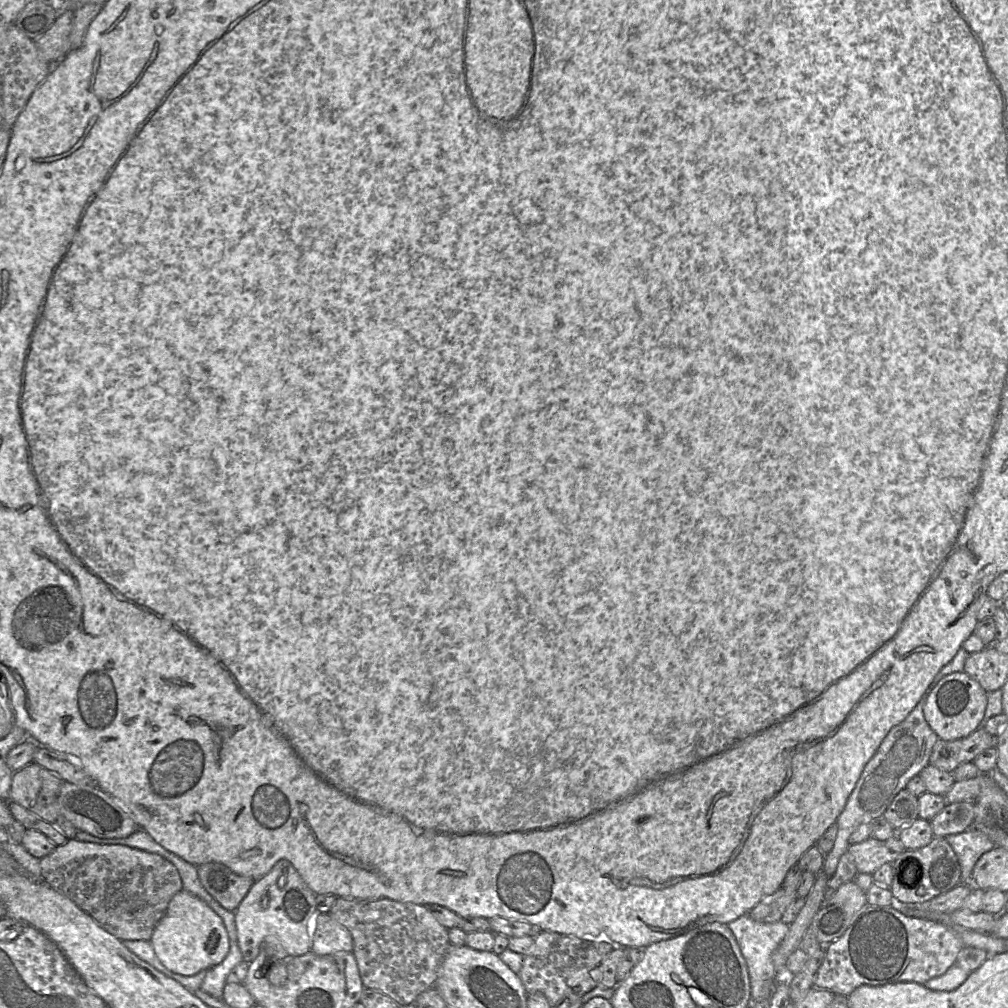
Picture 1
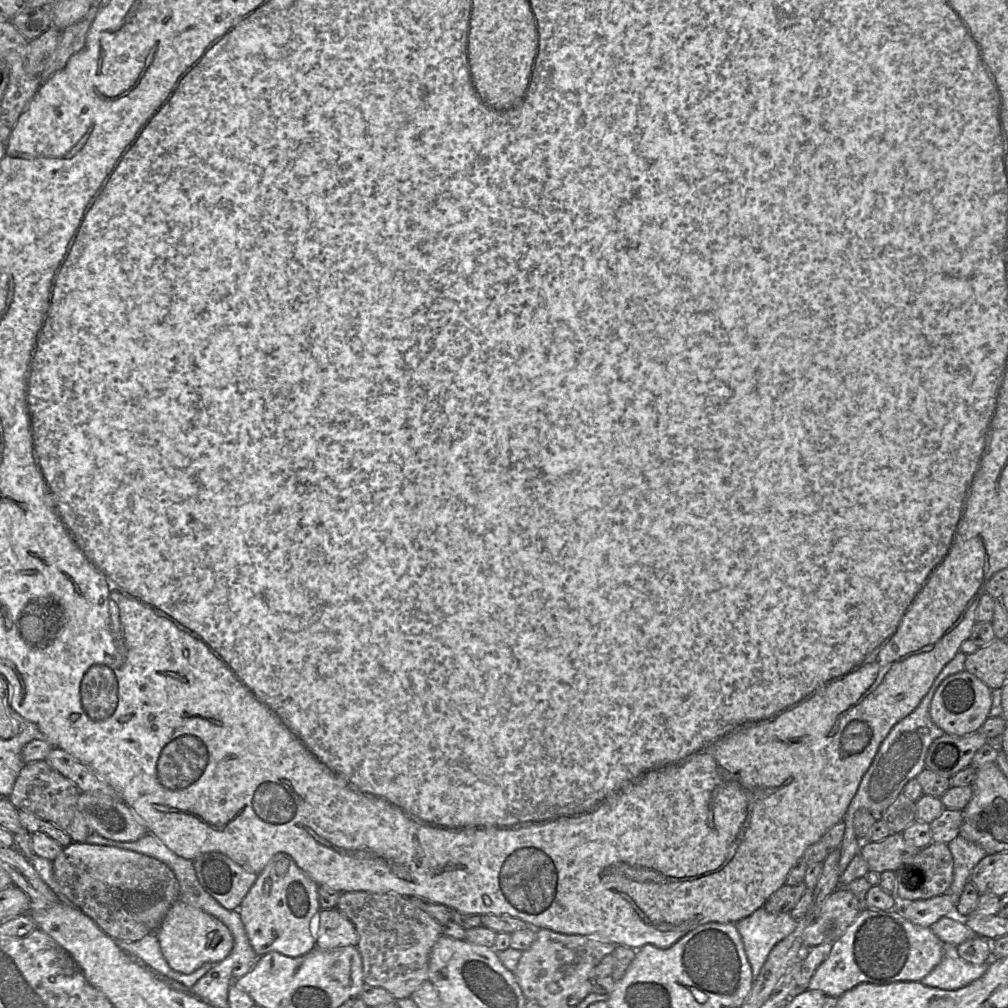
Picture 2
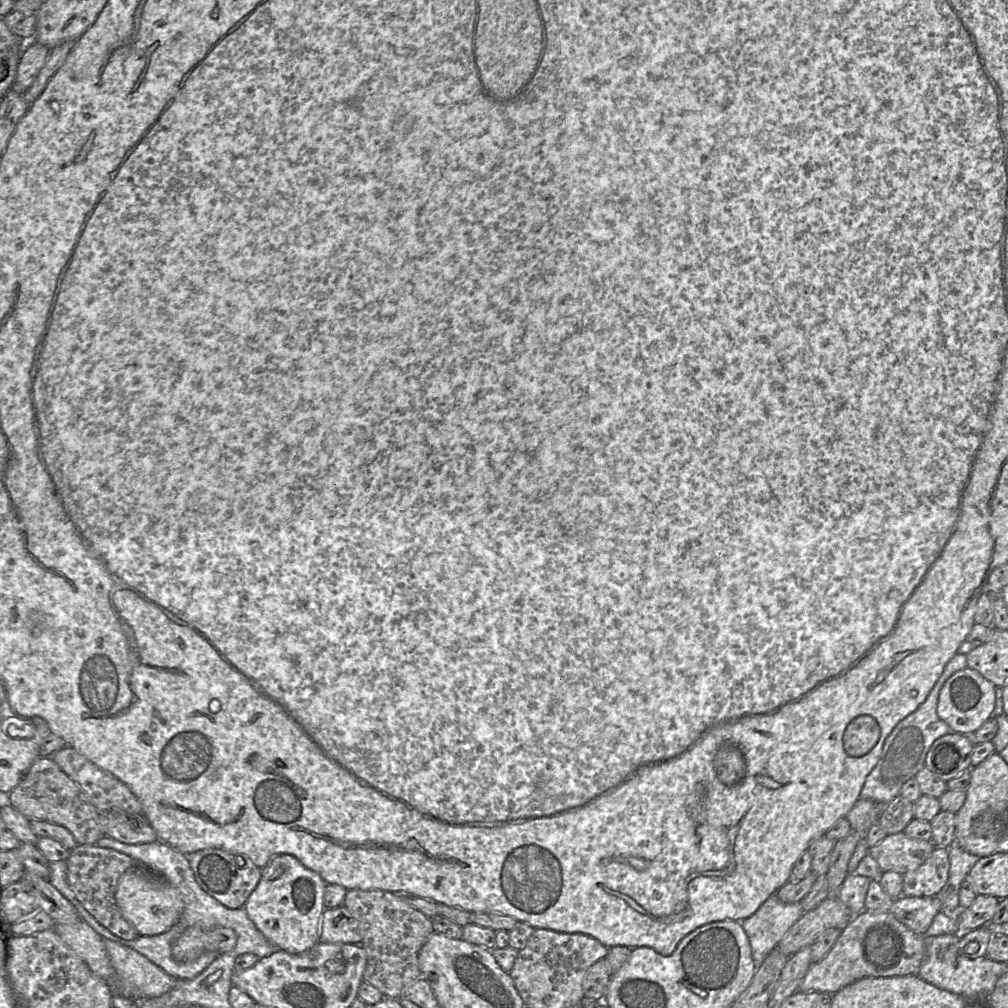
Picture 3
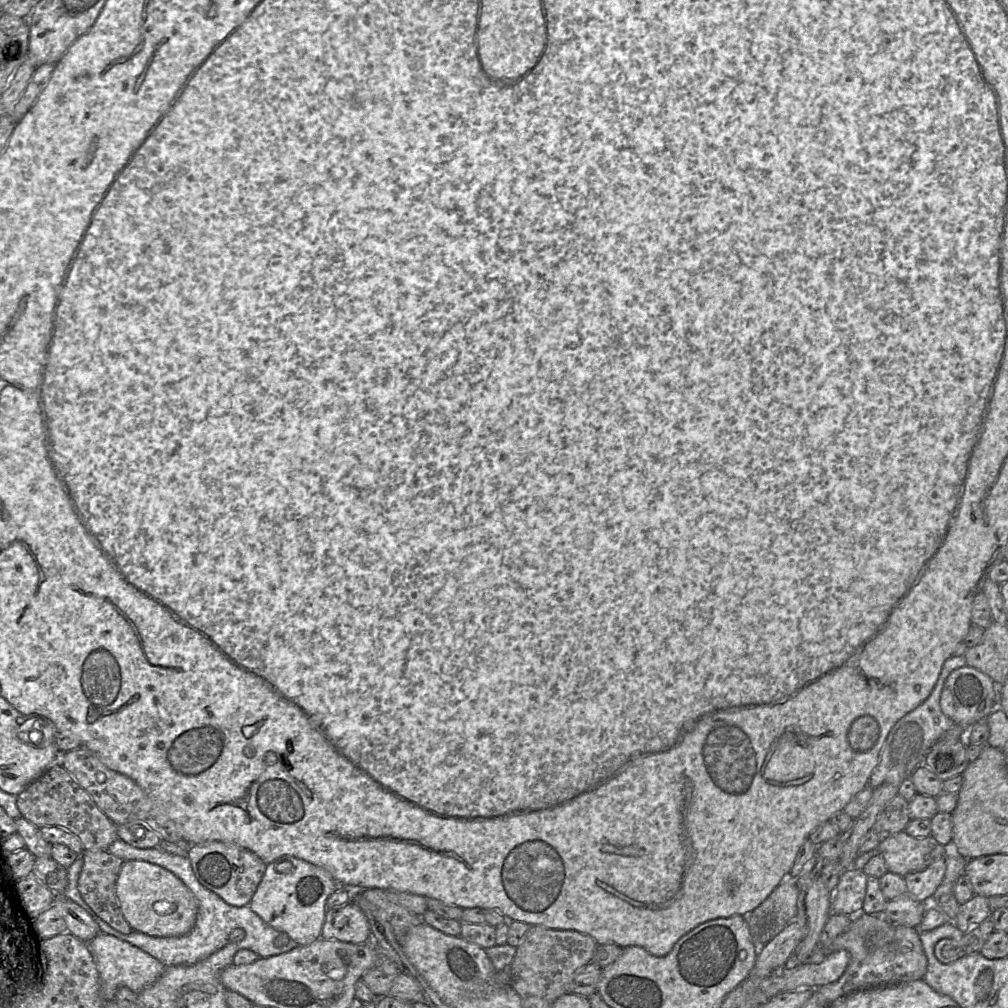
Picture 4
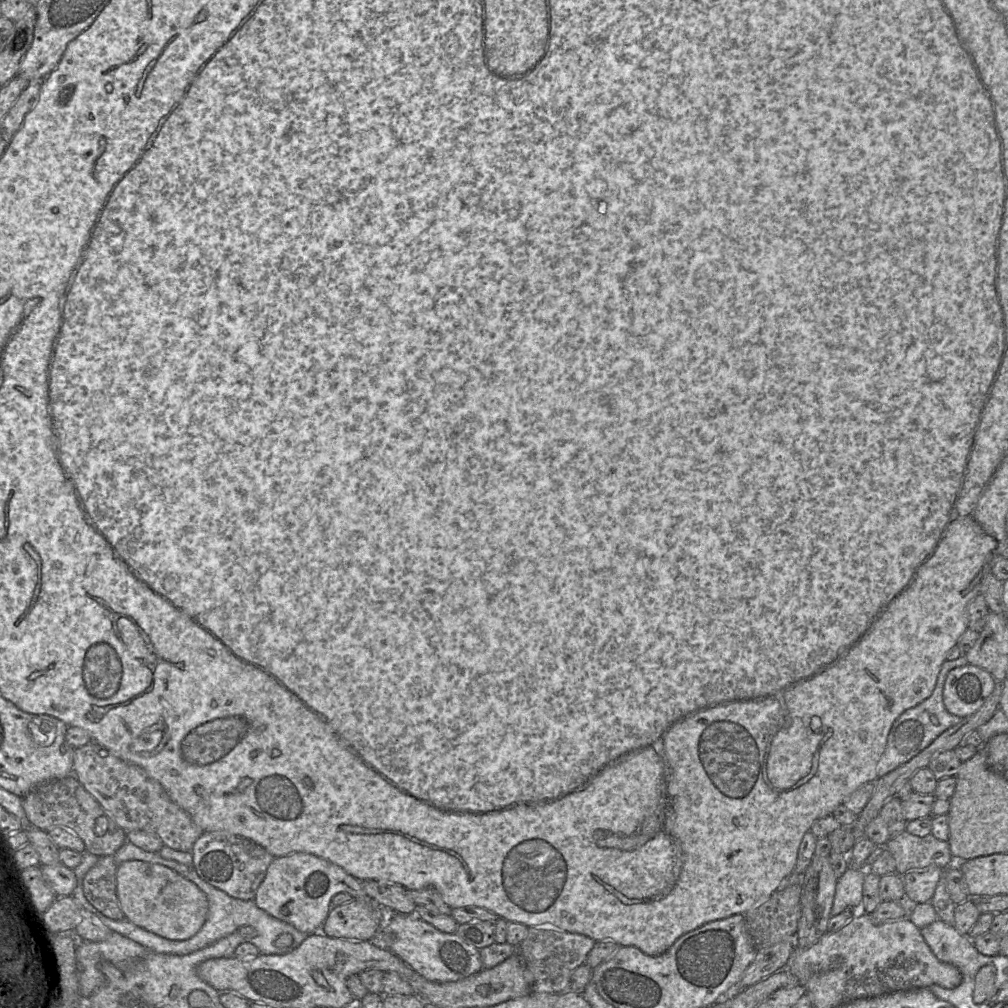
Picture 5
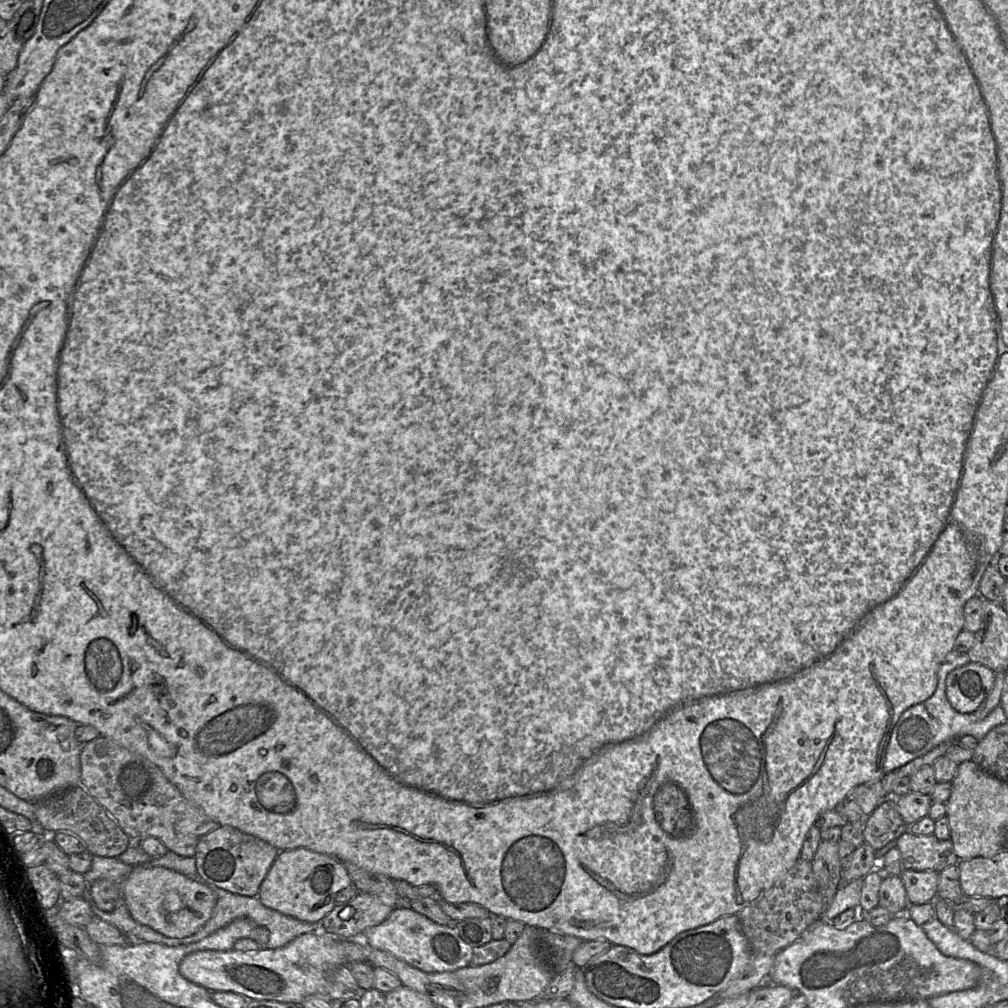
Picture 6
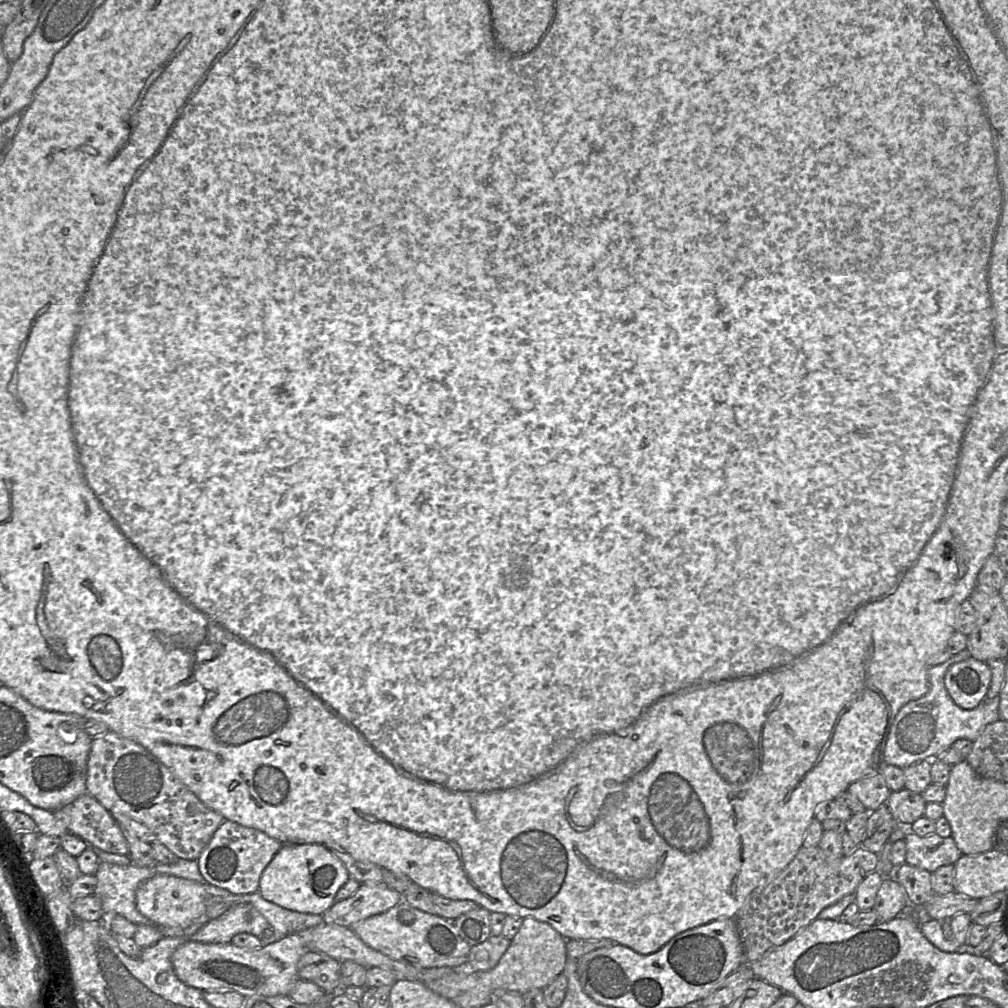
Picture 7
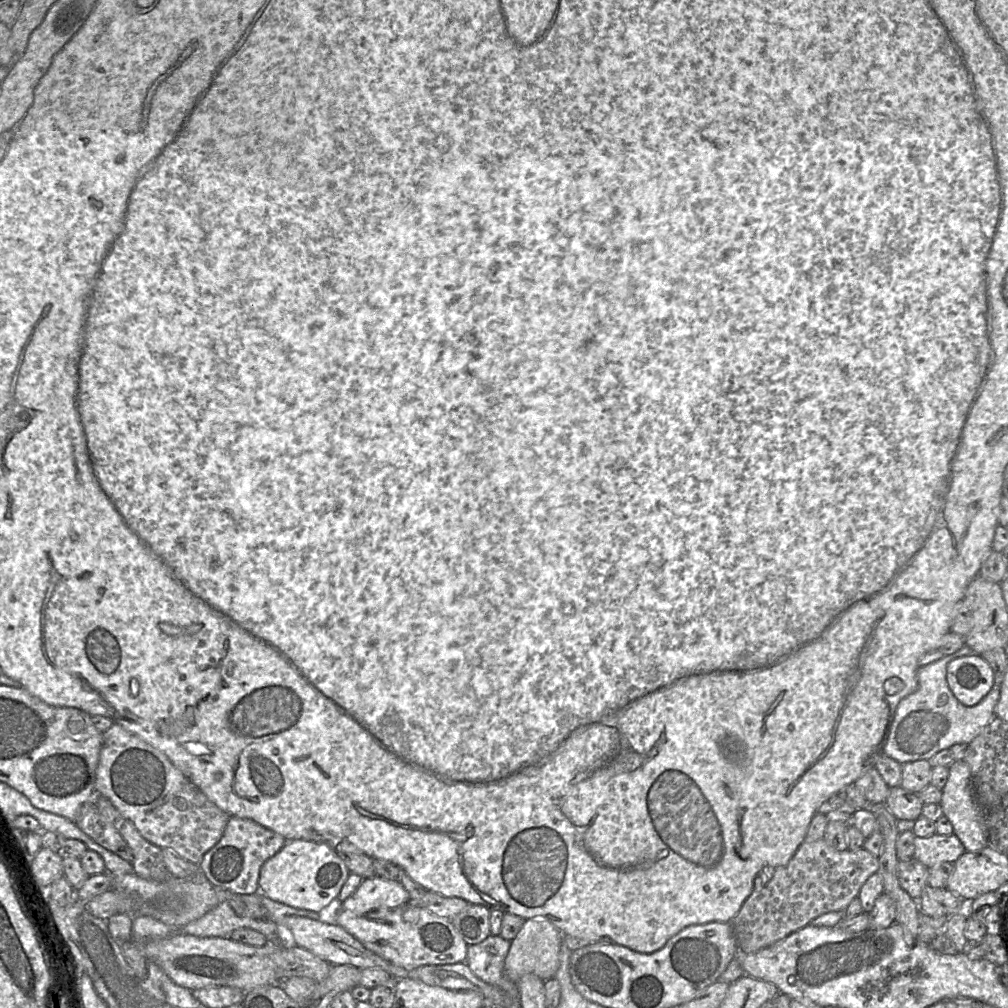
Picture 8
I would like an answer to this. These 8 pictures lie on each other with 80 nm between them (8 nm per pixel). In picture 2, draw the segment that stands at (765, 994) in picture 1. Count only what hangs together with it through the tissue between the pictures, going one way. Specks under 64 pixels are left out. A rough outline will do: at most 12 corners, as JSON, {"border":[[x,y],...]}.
{"border":[[762,906],[735,923],[755,979],[797,927]]}

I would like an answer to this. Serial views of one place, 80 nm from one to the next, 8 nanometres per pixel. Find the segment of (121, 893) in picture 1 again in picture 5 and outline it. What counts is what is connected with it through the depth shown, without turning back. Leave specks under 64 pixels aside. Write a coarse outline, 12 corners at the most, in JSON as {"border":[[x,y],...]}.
{"border":[[99,856],[83,879],[95,909],[124,918],[116,894],[118,865]]}

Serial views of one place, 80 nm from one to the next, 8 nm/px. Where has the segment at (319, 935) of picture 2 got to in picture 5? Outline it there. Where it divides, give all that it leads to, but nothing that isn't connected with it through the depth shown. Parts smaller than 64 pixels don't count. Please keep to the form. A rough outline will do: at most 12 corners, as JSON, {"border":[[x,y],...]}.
{"border":[[352,899],[331,907],[320,932],[371,941],[379,913]]}

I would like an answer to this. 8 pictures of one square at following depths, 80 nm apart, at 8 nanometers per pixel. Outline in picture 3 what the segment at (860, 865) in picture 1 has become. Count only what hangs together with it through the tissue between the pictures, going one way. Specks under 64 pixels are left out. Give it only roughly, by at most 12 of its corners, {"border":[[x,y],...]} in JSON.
{"border":[[887,835],[869,849],[882,872],[921,866],[933,842]]}

